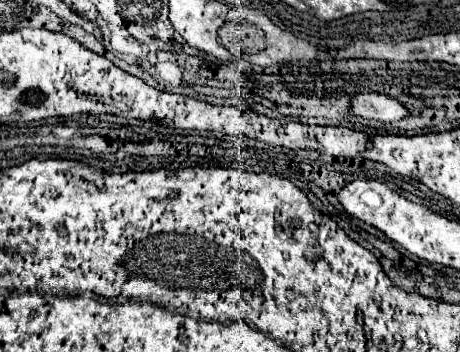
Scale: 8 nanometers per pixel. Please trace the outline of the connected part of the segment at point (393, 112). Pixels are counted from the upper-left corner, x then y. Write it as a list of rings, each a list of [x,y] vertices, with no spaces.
[[[364,92],[364,94],[354,96],[352,112],[356,116],[378,120],[384,124],[394,124],[406,116],[406,108],[400,102],[382,94],[374,94],[374,92]]]

